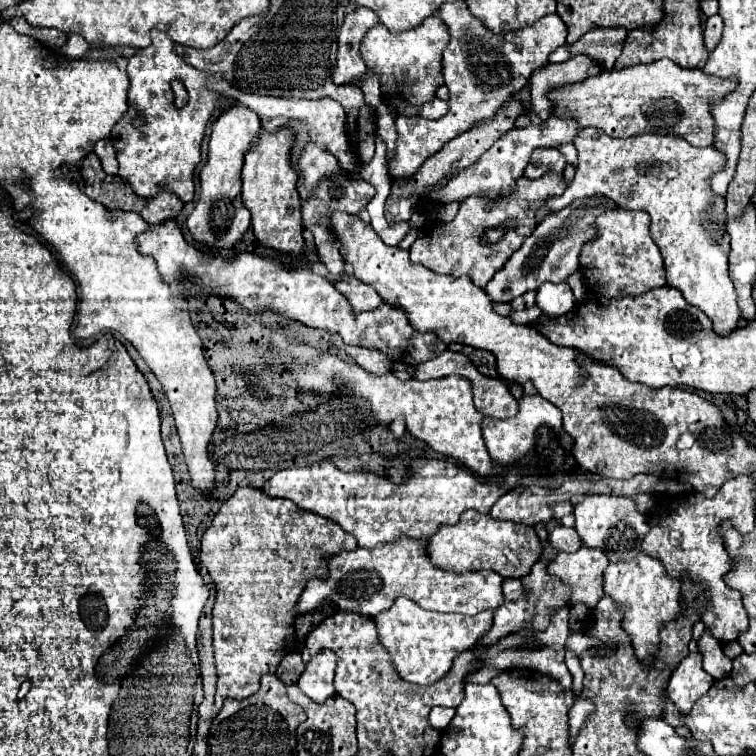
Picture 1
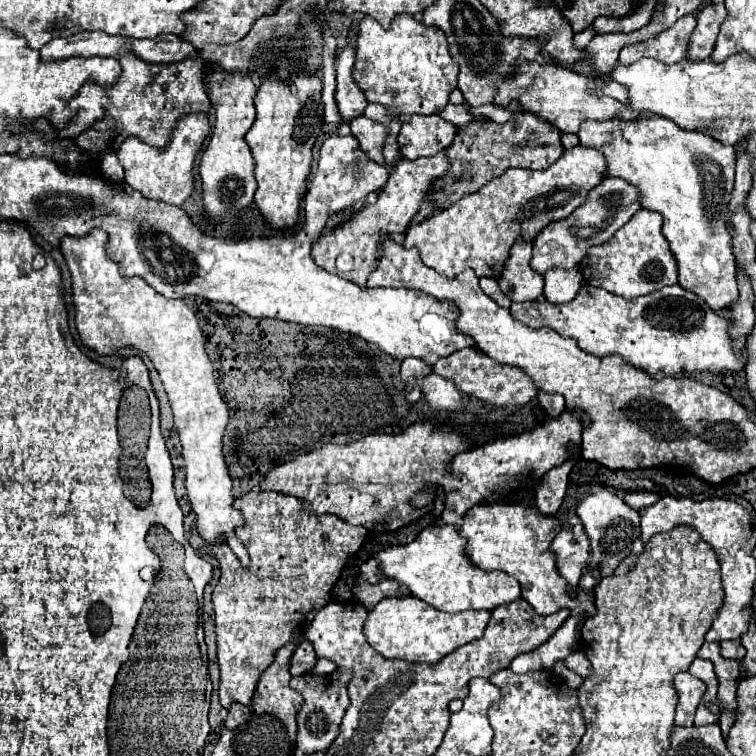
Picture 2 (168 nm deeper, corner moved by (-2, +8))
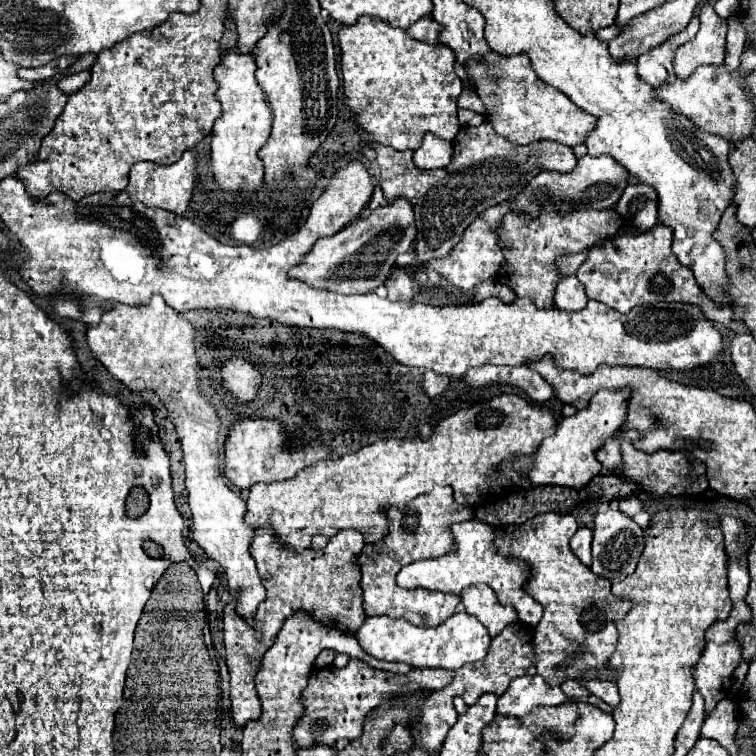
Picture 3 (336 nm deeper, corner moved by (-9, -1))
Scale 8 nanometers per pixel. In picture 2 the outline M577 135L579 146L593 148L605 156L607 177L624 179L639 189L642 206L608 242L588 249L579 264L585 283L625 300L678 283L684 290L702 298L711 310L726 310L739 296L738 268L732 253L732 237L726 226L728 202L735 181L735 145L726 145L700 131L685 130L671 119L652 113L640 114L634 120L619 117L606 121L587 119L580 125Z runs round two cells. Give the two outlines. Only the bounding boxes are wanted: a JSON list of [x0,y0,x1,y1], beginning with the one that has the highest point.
[[577,113,739,310],[579,208,678,300]]

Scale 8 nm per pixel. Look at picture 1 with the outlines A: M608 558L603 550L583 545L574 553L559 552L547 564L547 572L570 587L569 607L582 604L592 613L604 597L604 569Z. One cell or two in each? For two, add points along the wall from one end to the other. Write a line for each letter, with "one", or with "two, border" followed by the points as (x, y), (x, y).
A: one

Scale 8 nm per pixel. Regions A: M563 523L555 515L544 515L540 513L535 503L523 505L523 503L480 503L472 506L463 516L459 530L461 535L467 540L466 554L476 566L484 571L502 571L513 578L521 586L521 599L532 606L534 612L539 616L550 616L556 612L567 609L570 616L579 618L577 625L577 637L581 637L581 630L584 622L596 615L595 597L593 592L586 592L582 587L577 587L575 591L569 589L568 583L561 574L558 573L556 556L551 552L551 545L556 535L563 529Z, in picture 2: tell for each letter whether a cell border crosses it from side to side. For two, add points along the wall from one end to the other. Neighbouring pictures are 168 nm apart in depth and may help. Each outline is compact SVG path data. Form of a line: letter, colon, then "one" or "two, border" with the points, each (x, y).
A: one

